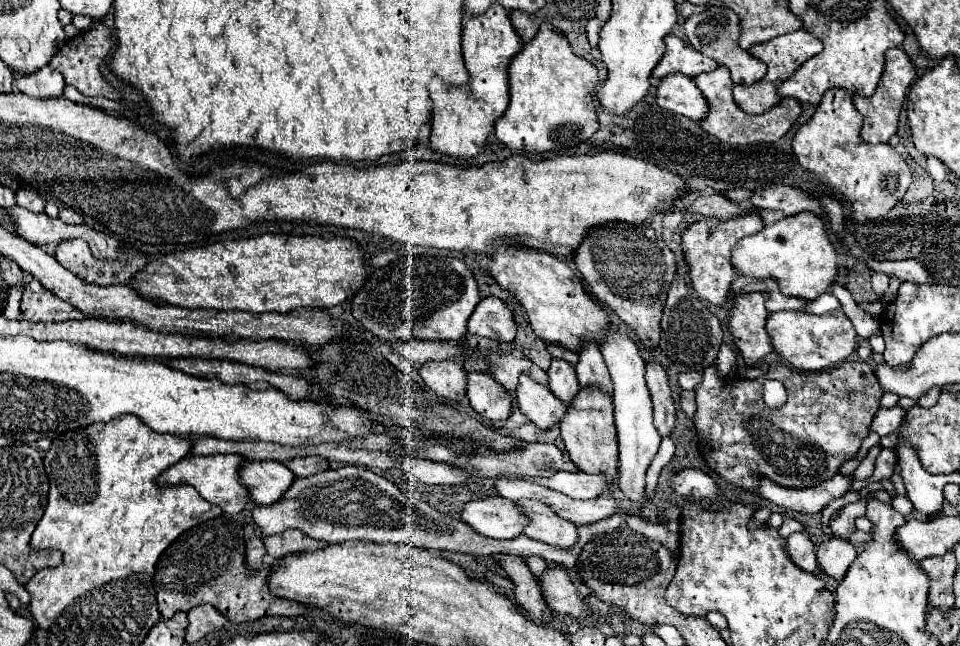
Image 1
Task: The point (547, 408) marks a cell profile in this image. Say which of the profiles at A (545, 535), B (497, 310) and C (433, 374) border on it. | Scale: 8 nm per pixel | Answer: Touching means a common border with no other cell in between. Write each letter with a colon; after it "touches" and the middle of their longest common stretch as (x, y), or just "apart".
A: apart
B: apart
C: apart

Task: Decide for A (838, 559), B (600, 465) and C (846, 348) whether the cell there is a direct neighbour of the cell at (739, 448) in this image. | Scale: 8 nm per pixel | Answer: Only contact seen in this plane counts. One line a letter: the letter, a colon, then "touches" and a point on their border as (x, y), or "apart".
A: apart
B: apart
C: touches (803, 370)

